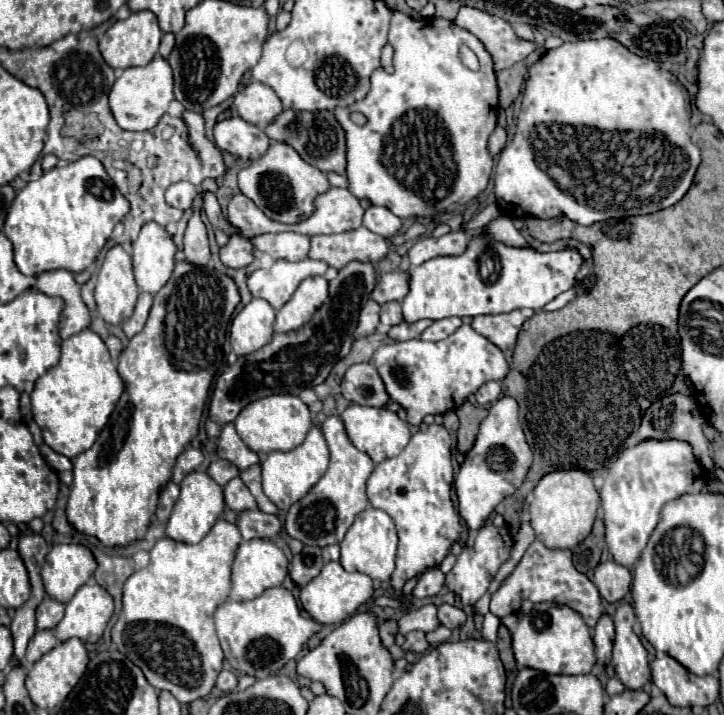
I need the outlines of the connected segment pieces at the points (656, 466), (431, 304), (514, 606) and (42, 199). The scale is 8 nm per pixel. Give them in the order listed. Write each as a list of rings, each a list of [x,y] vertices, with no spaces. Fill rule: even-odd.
[[[641,440],[623,450],[601,488],[601,508],[605,522],[605,542],[617,564],[631,568],[655,526],[661,520],[661,508],[683,496],[697,494],[705,488],[705,468],[695,460],[693,450],[683,440]]]
[[[473,236],[461,256],[433,258],[411,270],[409,294],[403,300],[403,318],[405,322],[417,322],[423,318],[503,314],[521,308],[541,310],[555,296],[573,288],[581,264],[583,258],[575,250],[541,254],[529,248],[511,248],[487,236]]]
[[[535,540],[527,548],[527,552],[523,554],[523,558],[515,566],[515,570],[501,582],[497,592],[493,592],[491,612],[497,618],[509,616],[521,608],[523,600],[531,600],[531,602],[547,600],[547,602],[555,602],[555,604],[567,604],[583,616],[583,620],[589,628],[593,628],[605,612],[595,584],[585,574],[575,570],[575,566],[571,562],[571,550],[551,550],[551,548],[543,546],[539,540]]]
[[[85,156],[77,162],[69,162],[65,166],[55,166],[49,172],[45,172],[39,180],[29,182],[13,200],[3,232],[11,240],[15,248],[15,264],[21,274],[25,276],[39,276],[47,270],[59,270],[65,268],[73,274],[83,272],[89,268],[97,254],[103,250],[105,242],[109,240],[115,224],[123,220],[123,216],[129,212],[127,198],[115,188],[109,174],[105,172],[103,164],[93,158]]]

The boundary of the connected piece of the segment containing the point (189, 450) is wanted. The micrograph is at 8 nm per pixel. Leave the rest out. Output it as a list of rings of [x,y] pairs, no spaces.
[[[187,446],[185,448],[185,452],[177,458],[177,462],[175,462],[175,468],[173,468],[173,482],[175,484],[179,484],[181,480],[183,480],[183,476],[187,476],[189,472],[193,472],[193,470],[197,470],[199,466],[203,464],[203,452],[199,450],[199,448],[195,448],[195,446]]]

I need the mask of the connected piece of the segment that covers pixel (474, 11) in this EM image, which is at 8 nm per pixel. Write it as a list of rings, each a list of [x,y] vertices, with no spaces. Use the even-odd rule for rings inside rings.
[[[461,6],[455,22],[457,22],[457,26],[475,34],[485,44],[485,48],[493,56],[495,70],[509,68],[515,62],[527,58],[531,54],[531,50],[535,50],[535,44],[521,40],[513,32],[509,22],[505,22],[503,18],[497,18],[493,14],[487,14],[479,8]]]

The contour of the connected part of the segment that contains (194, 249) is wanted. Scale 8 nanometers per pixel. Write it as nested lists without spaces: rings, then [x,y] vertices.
[[[193,201],[193,216],[187,224],[187,230],[185,230],[185,260],[189,264],[195,264],[195,266],[207,266],[211,254],[209,254],[209,242],[207,242],[207,232],[205,232],[205,224],[201,222],[199,218],[199,210],[201,210],[202,204],[195,203]]]

